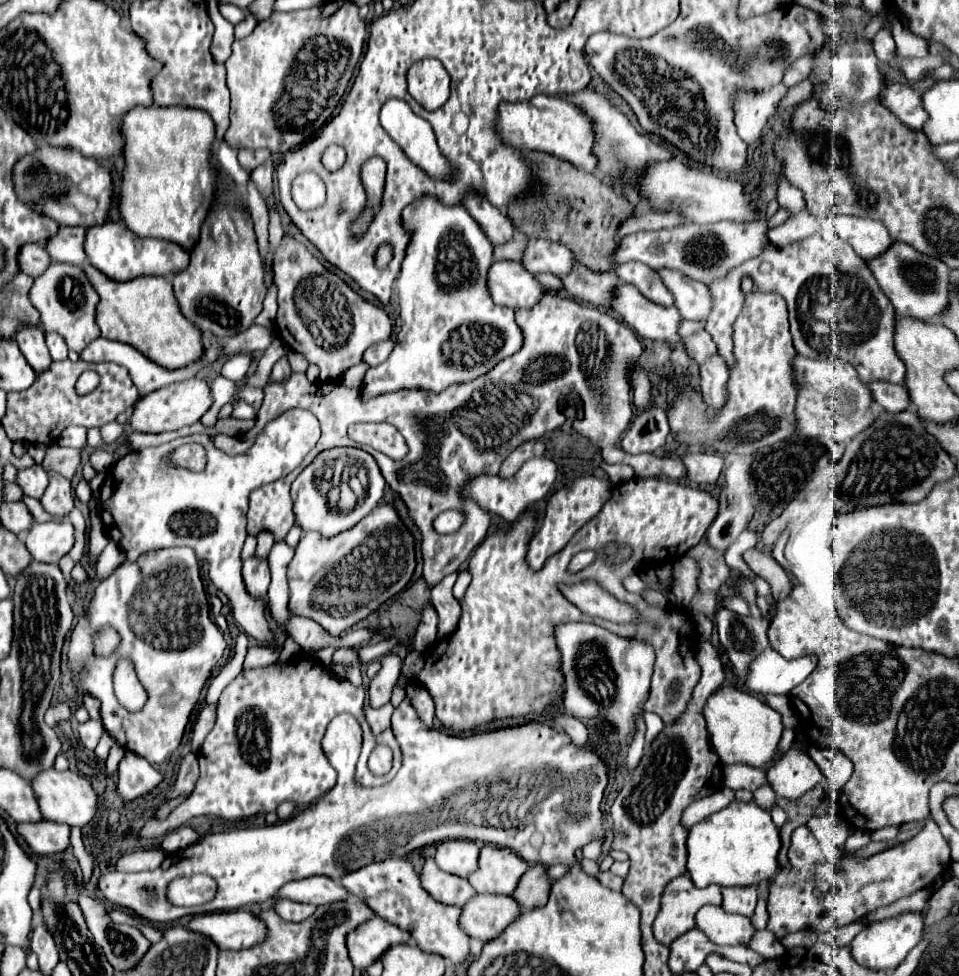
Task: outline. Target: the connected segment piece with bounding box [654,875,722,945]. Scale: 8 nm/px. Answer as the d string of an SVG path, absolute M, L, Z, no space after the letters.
M680 875L668 883L662 895L662 909L654 923L658 943L670 945L674 939L696 927L696 913L704 905L722 905L720 887L698 889L688 875Z

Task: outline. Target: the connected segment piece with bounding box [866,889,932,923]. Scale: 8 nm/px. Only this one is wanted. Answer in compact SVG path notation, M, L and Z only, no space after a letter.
M920 889L904 899L898 899L896 903L890 903L882 909L876 909L870 913L870 921L866 923L872 923L872 921L882 921L882 919L888 919L888 917L894 917L894 915L900 915L904 911L924 911L926 909L926 903L930 899L932 891L930 889Z

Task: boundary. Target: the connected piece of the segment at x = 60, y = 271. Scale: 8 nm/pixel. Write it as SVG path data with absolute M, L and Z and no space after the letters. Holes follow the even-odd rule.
M54 261L52 267L48 267L44 275L40 275L40 279L34 279L30 299L32 299L32 305L40 311L44 331L60 333L66 339L68 349L76 351L78 355L90 345L90 341L100 337L100 329L96 325L96 307L100 297L92 287L92 283L88 281L84 267L64 265ZM66 283L68 283L68 295L64 297Z

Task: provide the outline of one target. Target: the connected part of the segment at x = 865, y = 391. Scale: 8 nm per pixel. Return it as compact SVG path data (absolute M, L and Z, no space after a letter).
M796 355L796 381L800 395L796 403L798 433L804 437L826 437L834 443L848 443L874 423L872 417L872 391L860 381L854 367L840 363L838 359L800 359Z

